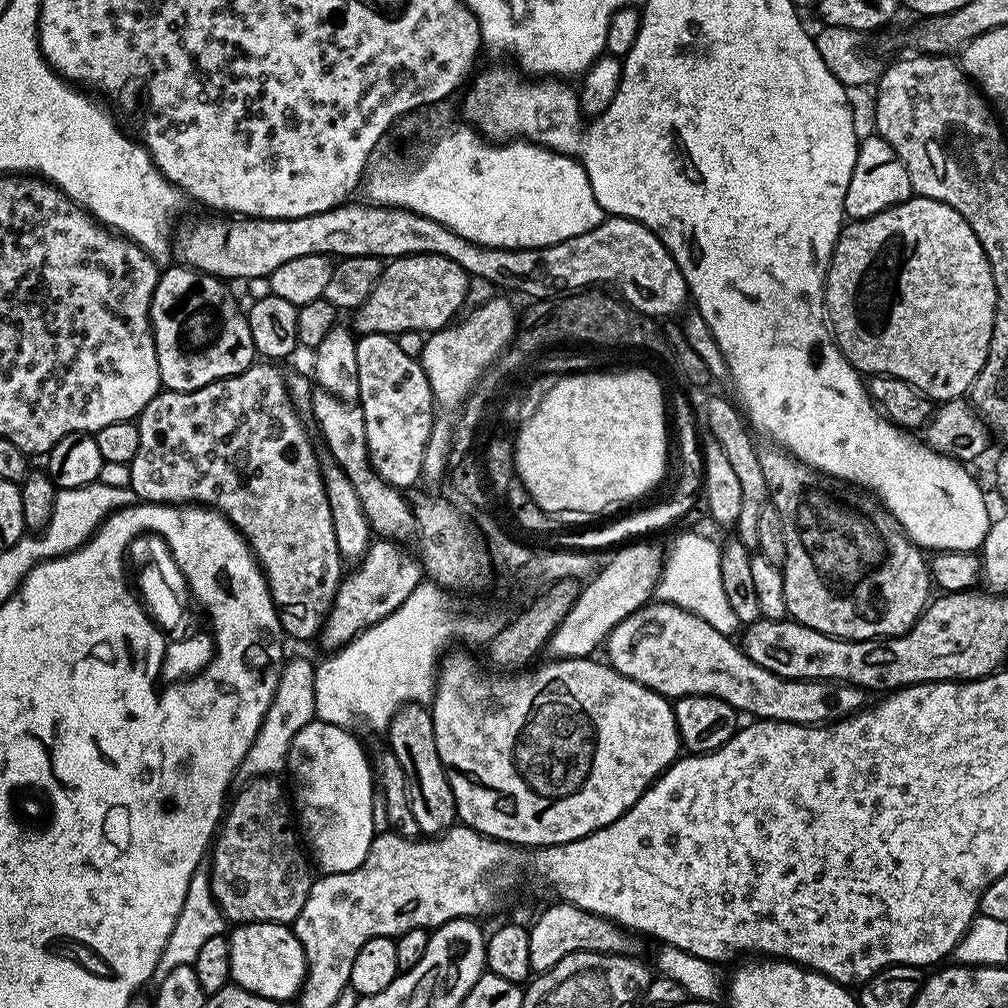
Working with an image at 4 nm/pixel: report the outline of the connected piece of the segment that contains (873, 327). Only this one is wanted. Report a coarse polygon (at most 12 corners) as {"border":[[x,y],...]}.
{"border":[[913,194],[845,223],[824,307],[861,374],[963,397],[992,267]]}

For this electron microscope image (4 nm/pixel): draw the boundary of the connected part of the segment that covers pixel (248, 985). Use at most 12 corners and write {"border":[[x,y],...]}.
{"border":[[237,924],[231,983],[295,1001],[308,959],[295,931]]}

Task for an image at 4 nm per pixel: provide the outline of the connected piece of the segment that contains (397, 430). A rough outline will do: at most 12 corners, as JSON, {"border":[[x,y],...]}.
{"border":[[399,339],[356,341],[359,405],[376,475],[421,479],[434,409]]}

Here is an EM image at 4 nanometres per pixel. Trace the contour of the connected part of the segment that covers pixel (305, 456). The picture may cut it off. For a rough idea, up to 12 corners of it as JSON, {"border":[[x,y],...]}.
{"border":[[275,363],[140,411],[131,490],[244,536],[285,637],[342,561]]}

